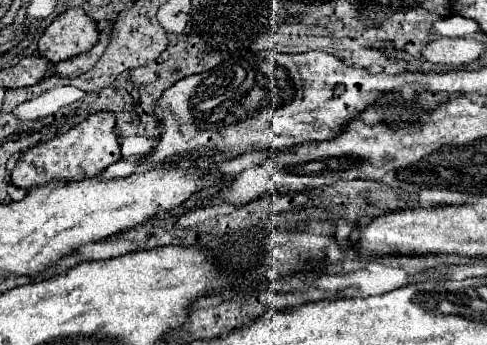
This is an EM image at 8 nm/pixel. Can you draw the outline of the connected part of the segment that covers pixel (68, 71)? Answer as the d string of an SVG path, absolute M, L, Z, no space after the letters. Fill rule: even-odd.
M112 29L100 33L100 41L98 41L90 51L86 51L86 53L82 53L82 55L76 55L76 57L72 57L72 59L66 59L66 61L56 63L54 69L52 69L52 75L56 75L56 77L70 77L70 79L82 75L86 69L94 67L94 63L102 57L104 49L106 49L108 43L110 43L110 37L112 37Z

